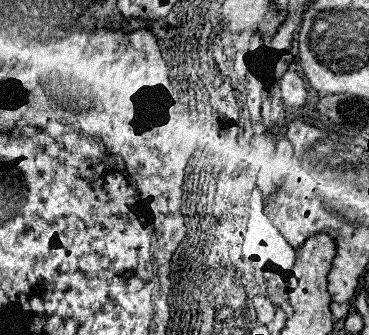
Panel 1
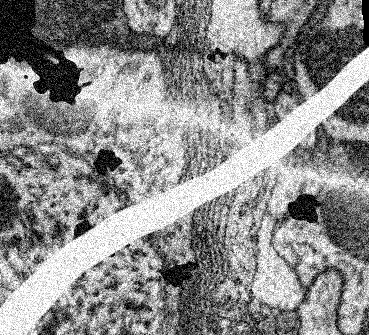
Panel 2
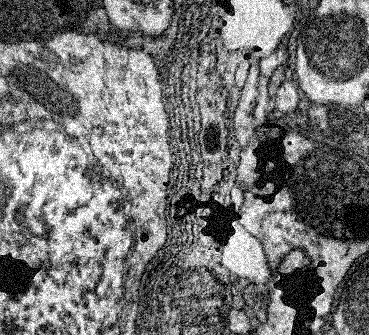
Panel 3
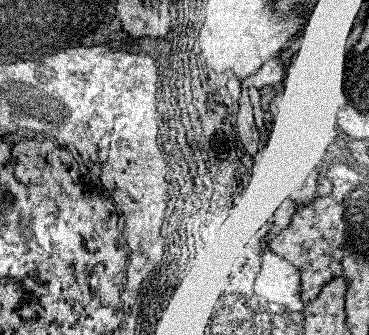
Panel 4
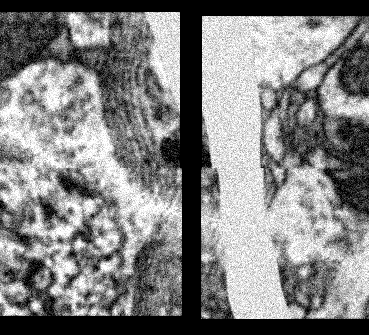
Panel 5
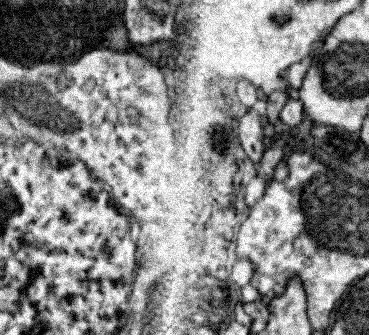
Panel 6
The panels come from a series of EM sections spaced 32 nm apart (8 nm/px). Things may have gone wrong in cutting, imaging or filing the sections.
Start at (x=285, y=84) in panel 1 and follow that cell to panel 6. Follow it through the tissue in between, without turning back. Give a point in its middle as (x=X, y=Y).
(x=292, y=115)

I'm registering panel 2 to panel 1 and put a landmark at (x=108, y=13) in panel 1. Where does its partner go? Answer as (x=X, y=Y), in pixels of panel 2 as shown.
(x=118, y=30)

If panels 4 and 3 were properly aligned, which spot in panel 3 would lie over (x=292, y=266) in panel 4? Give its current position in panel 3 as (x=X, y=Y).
(x=254, y=241)

